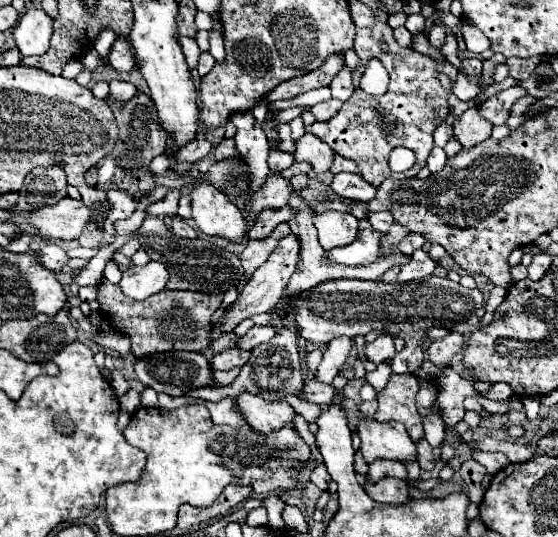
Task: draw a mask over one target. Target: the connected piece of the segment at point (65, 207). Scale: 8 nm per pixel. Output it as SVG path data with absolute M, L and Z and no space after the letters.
M64 197L52 207L42 207L36 209L28 215L28 223L34 227L36 235L46 239L46 241L72 241L78 239L82 229L86 227L90 215L100 213L100 211L110 211L108 205L98 207L98 209L88 209L82 201Z

